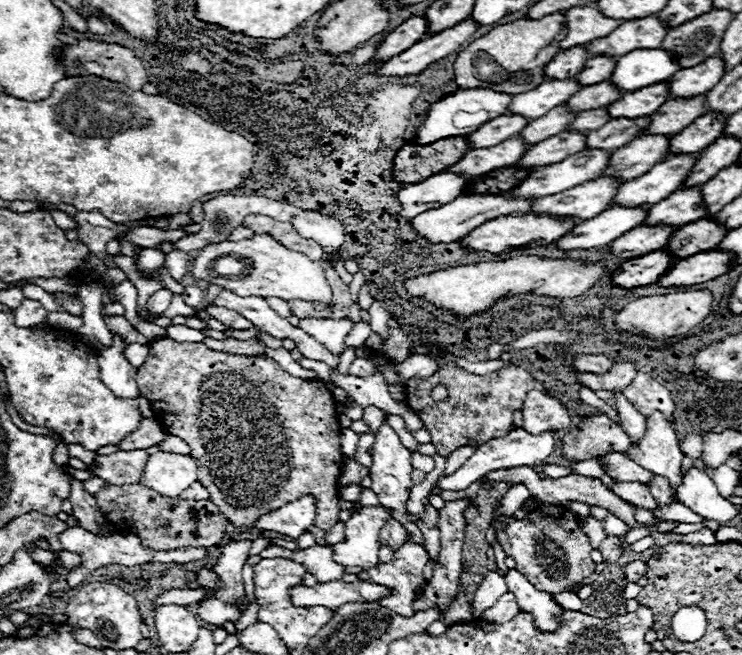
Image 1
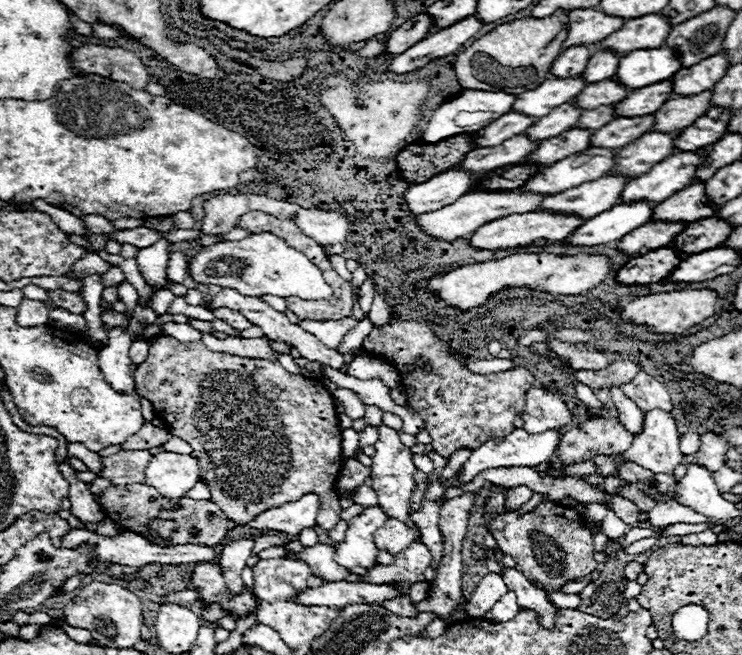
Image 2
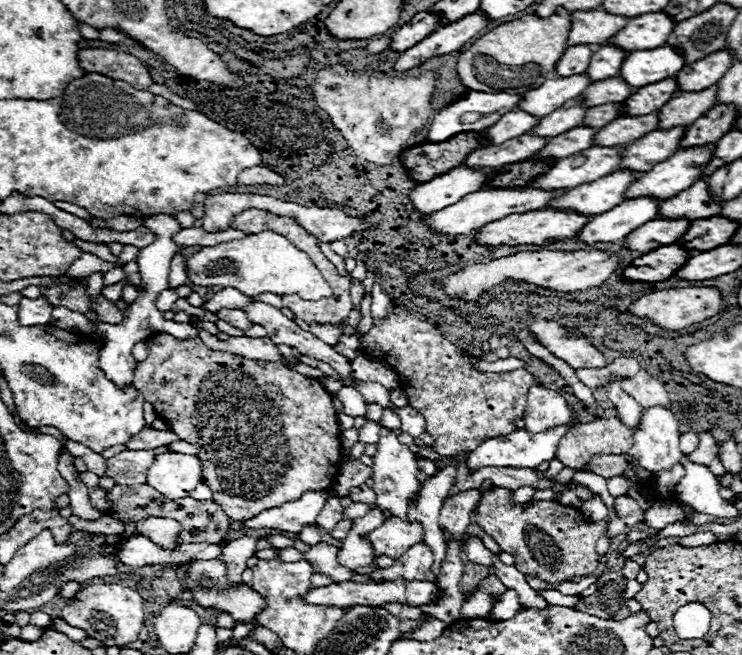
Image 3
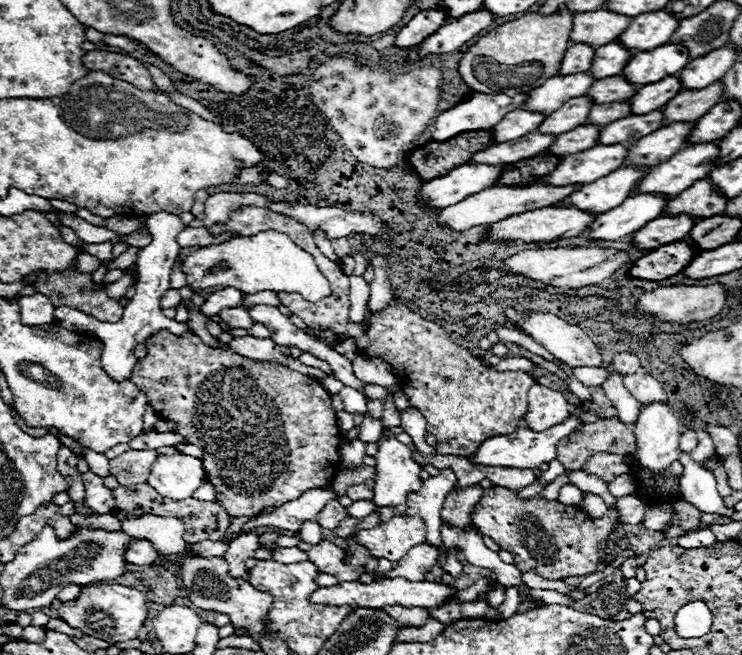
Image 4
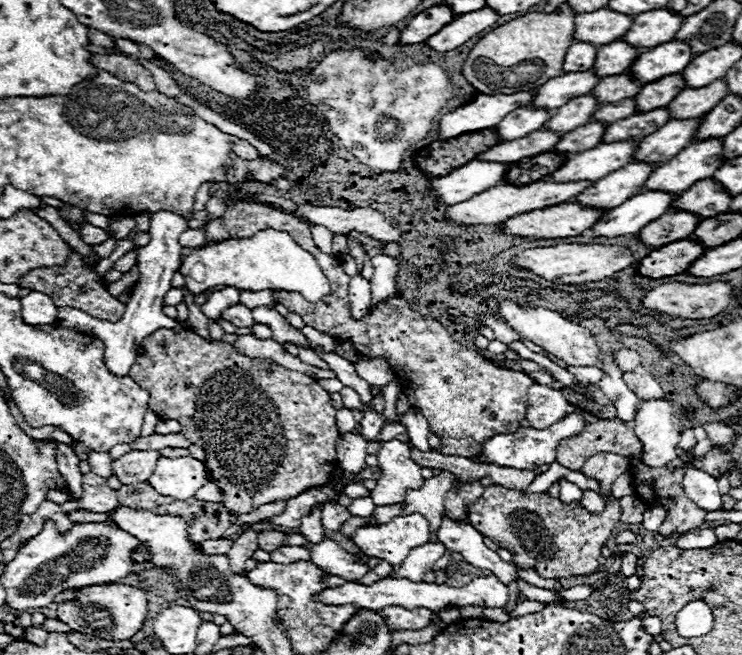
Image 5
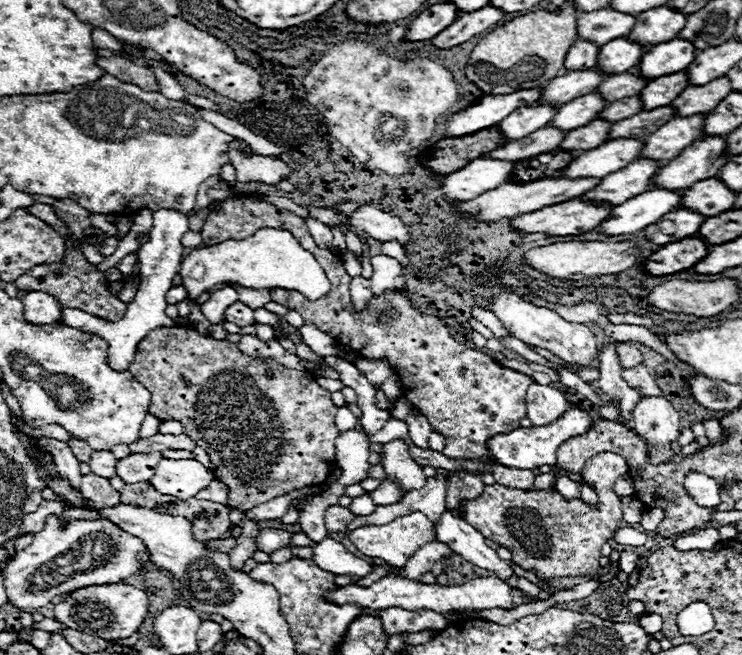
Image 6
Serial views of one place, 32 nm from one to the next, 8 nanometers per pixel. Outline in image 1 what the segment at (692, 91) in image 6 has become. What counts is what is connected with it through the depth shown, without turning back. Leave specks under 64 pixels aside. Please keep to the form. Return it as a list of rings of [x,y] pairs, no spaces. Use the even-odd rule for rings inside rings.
[[[706,94],[690,100],[666,100],[654,114],[650,114],[650,124],[642,134],[676,134],[688,124],[692,124],[698,116],[706,114],[702,110]]]

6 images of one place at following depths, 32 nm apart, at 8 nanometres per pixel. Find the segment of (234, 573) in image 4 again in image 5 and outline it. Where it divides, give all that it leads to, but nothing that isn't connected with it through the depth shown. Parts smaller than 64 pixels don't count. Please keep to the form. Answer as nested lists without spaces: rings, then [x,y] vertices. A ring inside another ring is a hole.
[[[248,527],[234,540],[234,546],[226,552],[230,570],[234,574],[244,574],[244,562],[252,558],[254,550],[258,548],[257,537],[258,533],[252,527]]]

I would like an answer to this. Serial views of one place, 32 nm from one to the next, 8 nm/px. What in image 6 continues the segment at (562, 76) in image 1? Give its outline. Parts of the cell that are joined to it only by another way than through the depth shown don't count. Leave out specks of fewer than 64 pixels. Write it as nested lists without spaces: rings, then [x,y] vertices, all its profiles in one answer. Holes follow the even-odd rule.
[[[574,42],[574,46],[570,46],[568,54],[566,54],[566,70],[588,70],[594,68],[598,60],[598,46],[594,46],[592,42]]]

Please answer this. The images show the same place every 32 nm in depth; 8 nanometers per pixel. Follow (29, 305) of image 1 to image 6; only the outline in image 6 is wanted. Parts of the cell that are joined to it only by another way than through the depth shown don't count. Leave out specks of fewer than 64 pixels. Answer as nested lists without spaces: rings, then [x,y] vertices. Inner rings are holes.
[[[28,292],[22,298],[24,318],[34,324],[54,324],[60,320],[60,304],[46,292]]]

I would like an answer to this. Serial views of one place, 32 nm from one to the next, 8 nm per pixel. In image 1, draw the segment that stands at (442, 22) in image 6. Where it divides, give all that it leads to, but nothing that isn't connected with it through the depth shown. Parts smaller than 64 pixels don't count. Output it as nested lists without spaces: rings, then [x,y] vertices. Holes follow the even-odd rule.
[[[414,16],[410,20],[406,20],[404,24],[400,24],[396,30],[392,30],[382,44],[378,46],[376,54],[374,54],[374,62],[384,62],[390,56],[396,56],[404,50],[408,50],[412,44],[420,42],[426,34],[426,20],[424,16]]]

